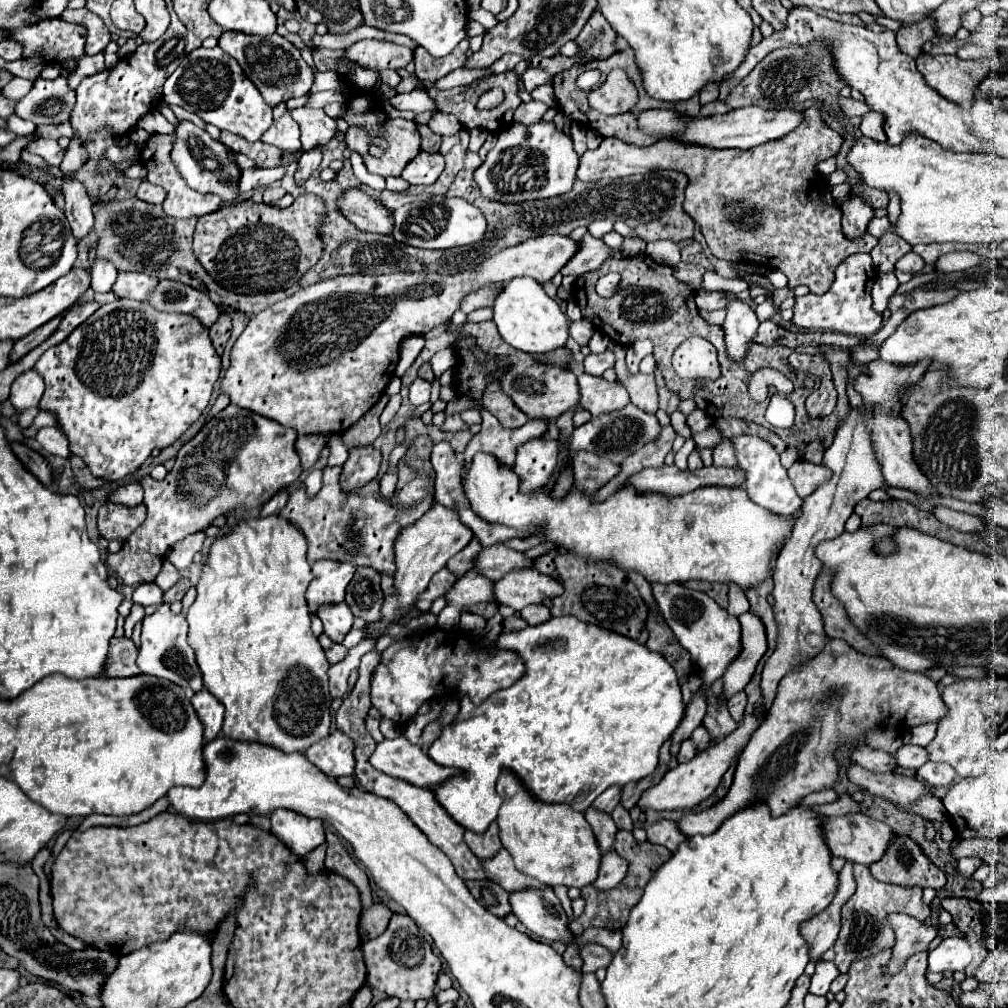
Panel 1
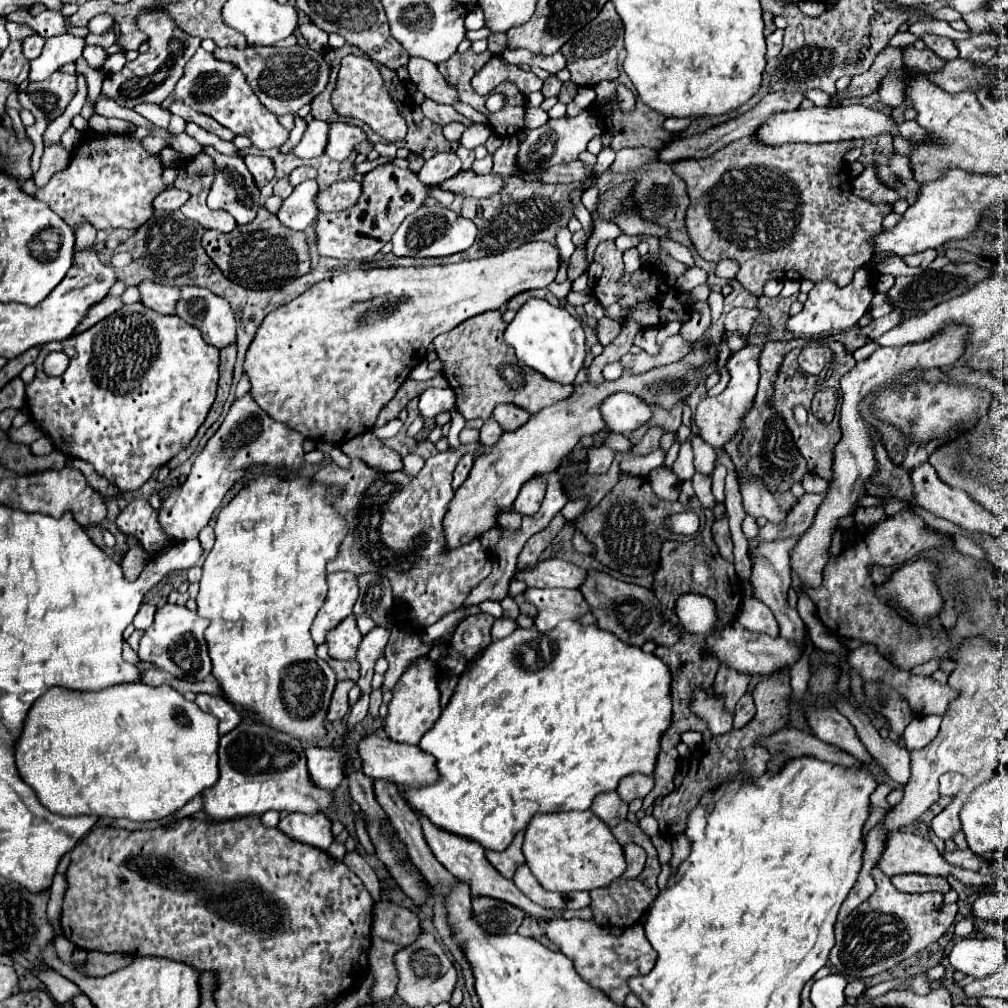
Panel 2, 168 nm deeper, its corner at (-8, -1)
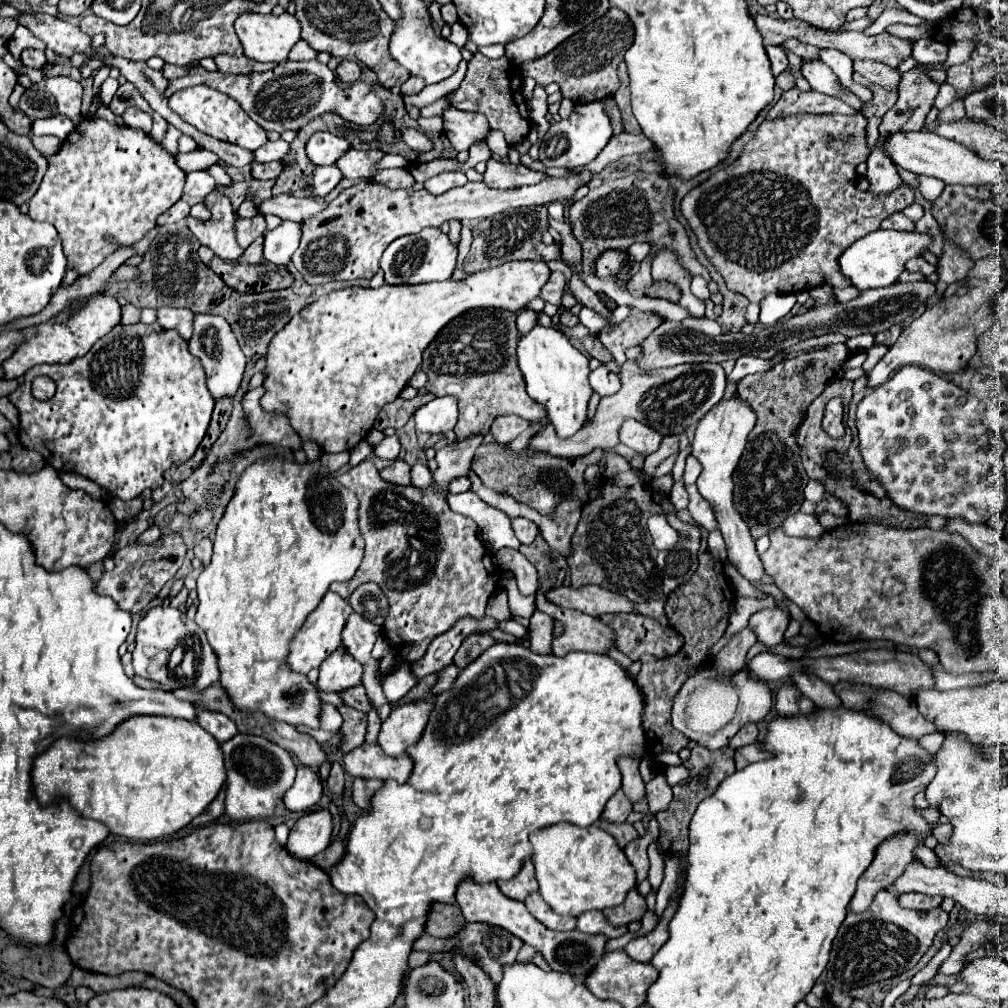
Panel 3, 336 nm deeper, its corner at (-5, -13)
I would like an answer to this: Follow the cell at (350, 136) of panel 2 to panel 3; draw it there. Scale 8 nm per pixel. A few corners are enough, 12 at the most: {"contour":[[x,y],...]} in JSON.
{"contour":[[349,148],[335,164],[343,178],[367,180],[383,152]]}

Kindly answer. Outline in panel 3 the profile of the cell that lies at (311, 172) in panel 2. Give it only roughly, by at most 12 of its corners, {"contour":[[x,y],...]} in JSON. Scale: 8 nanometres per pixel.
{"contour":[[319,166],[311,192],[327,196],[341,180],[337,166]]}

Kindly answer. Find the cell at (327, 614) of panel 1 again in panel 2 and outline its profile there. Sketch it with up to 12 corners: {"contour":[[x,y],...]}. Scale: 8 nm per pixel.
{"contour":[[354,616],[328,634],[334,660],[356,660],[362,636]]}

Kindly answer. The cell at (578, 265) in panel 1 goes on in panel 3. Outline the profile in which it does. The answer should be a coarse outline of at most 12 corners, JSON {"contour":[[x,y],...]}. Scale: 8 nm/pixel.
{"contour":[[553,272],[541,298],[561,306],[565,292],[563,272]]}

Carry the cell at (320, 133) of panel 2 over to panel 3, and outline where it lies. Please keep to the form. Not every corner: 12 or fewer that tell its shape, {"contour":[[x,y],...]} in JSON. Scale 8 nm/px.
{"contour":[[315,132],[307,156],[315,166],[335,164],[351,144],[331,132]]}

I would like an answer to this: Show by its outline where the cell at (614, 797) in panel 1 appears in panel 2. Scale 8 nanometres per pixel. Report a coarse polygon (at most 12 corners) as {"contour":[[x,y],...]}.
{"contour":[[634,772],[618,784],[624,802],[644,798],[654,788],[652,776]]}

